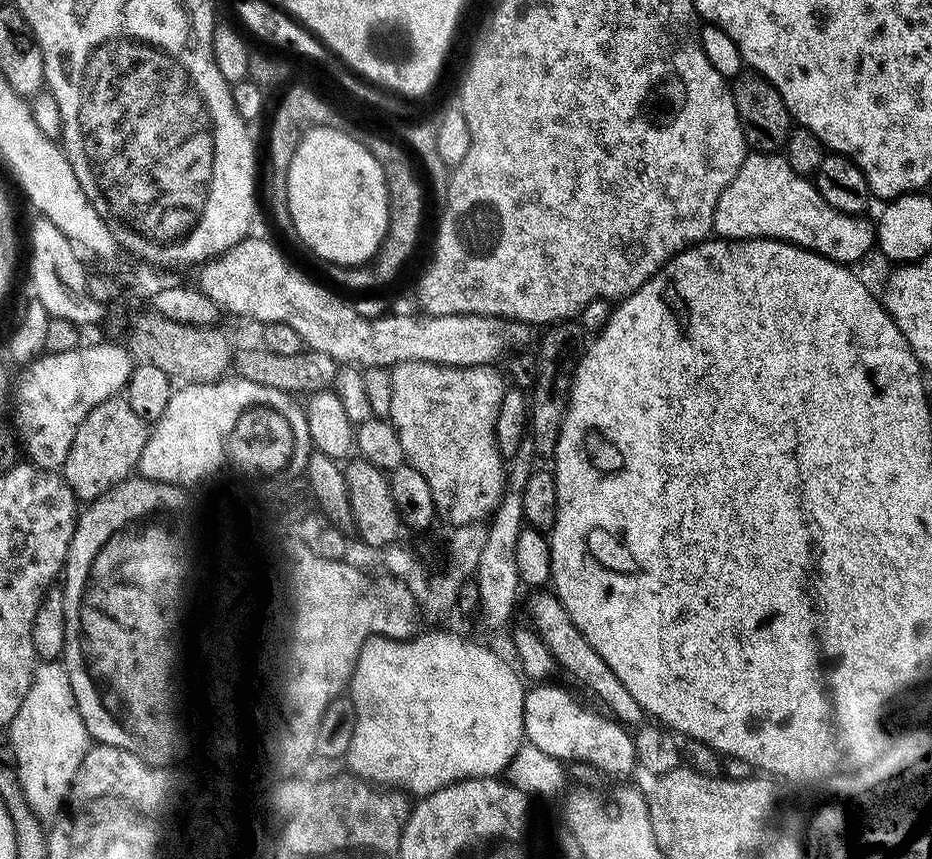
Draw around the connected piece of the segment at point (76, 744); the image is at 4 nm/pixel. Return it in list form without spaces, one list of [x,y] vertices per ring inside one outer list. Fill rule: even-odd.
[[[37,663],[34,678],[30,682],[30,690],[26,690],[26,698],[22,698],[22,706],[18,706],[18,714],[11,722],[11,732],[12,756],[16,759],[14,771],[20,780],[22,794],[26,794],[26,802],[30,804],[30,810],[40,821],[51,821],[59,816],[65,807],[68,792],[78,774],[78,766],[82,766],[82,758],[86,758],[90,747],[86,722],[82,722],[82,714],[78,714],[78,706],[74,702],[74,690],[70,686],[68,671],[64,669],[63,663]]]

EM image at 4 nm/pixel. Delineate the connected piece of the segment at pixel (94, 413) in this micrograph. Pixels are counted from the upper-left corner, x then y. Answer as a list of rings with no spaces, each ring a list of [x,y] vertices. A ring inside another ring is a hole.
[[[111,396],[92,407],[79,424],[64,467],[60,470],[77,501],[84,504],[96,502],[117,489],[117,485],[137,469],[149,431],[149,425],[133,412],[125,397]]]

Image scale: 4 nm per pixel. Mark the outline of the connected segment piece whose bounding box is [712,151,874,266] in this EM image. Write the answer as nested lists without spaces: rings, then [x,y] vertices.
[[[753,151],[749,155],[736,181],[726,186],[718,198],[712,230],[717,237],[725,240],[772,240],[775,244],[787,244],[789,248],[798,248],[801,252],[809,252],[841,266],[852,266],[855,260],[862,259],[874,248],[873,217],[867,211],[846,213],[828,205],[816,191],[813,181],[790,170],[779,151]]]

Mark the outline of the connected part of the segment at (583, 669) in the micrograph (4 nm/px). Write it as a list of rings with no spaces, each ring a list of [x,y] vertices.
[[[548,590],[532,594],[528,600],[528,620],[532,631],[539,634],[544,645],[550,650],[557,669],[561,673],[569,672],[582,687],[589,688],[609,708],[604,707],[613,720],[619,721],[624,726],[631,726],[630,724],[640,726],[645,723],[646,713],[642,705],[634,698],[634,694],[630,694],[630,690],[626,690],[626,686],[622,686],[622,678],[618,678],[618,674],[614,674],[614,670],[606,666],[602,654],[598,654],[598,650],[594,650],[594,646],[586,642],[582,630],[574,626],[570,614],[566,614],[566,606],[562,606],[562,602],[555,594]]]

